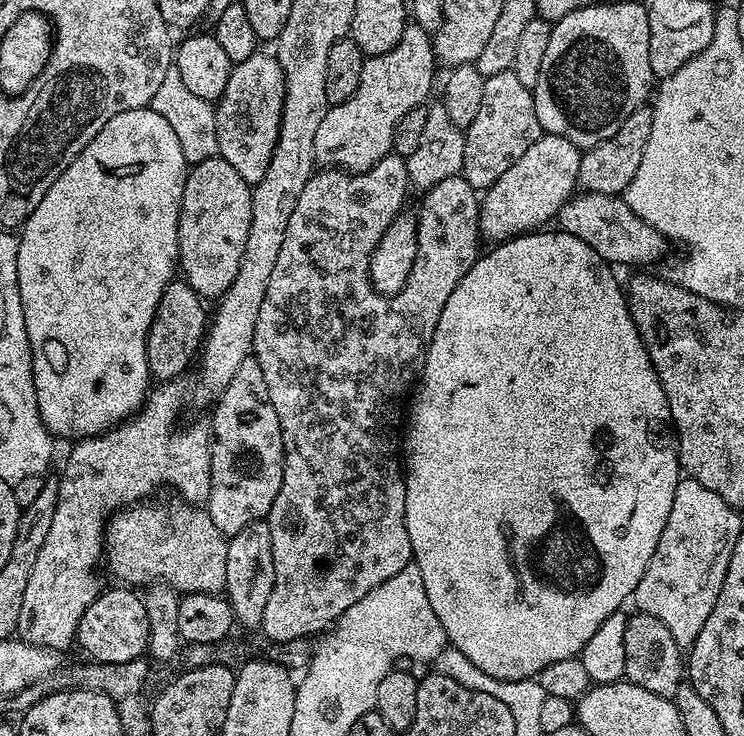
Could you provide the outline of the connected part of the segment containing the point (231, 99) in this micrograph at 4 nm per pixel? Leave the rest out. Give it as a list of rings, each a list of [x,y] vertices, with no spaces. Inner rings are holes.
[[[257,54],[233,65],[226,90],[215,105],[219,155],[255,186],[262,182],[276,149],[284,109],[284,71],[275,55]]]

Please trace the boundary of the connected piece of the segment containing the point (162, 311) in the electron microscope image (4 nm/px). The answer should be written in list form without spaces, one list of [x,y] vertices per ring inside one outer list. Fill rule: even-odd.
[[[176,278],[166,286],[146,338],[148,370],[157,381],[175,381],[180,378],[176,376],[182,375],[191,364],[193,367],[194,361],[201,355],[210,325],[210,316],[209,313],[204,313],[204,307],[205,301],[191,288],[187,280]]]

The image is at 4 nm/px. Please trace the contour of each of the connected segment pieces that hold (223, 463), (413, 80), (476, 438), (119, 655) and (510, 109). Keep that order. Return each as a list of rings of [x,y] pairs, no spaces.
[[[253,355],[238,366],[230,386],[214,405],[210,431],[212,433],[212,489],[206,511],[218,530],[231,538],[256,520],[264,520],[278,490],[284,473],[284,443],[278,414],[262,378],[262,366]]]
[[[411,22],[404,28],[394,50],[365,59],[362,82],[346,102],[329,107],[326,118],[314,134],[314,158],[324,170],[365,172],[383,156],[392,152],[394,126],[402,114],[421,107],[432,88],[432,71],[438,68],[432,50],[432,36],[422,26]]]
[[[537,230],[522,236],[513,236],[510,240],[497,243],[493,252],[488,252],[477,259],[476,265],[467,272],[454,286],[454,294],[442,306],[442,318],[438,318],[438,326],[434,330],[434,338],[428,347],[424,370],[418,380],[418,387],[410,400],[406,412],[406,431],[402,436],[402,448],[406,453],[406,530],[412,543],[412,559],[422,570],[422,583],[426,586],[426,598],[430,598],[430,606],[434,606],[434,614],[438,614],[438,622],[442,622],[442,630],[447,643],[457,648],[466,658],[478,666],[487,675],[500,680],[526,680],[539,677],[541,670],[554,662],[562,662],[571,656],[579,657],[581,650],[590,642],[594,630],[610,618],[610,614],[621,611],[624,603],[629,603],[635,593],[642,574],[646,574],[646,566],[650,566],[650,558],[654,558],[654,546],[658,546],[658,538],[662,538],[662,530],[666,526],[666,518],[670,518],[670,505],[674,503],[674,490],[682,478],[678,437],[672,422],[672,415],[666,402],[666,394],[662,390],[662,382],[650,362],[650,354],[634,326],[634,318],[628,309],[628,297],[625,289],[616,281],[613,265],[603,260],[582,238],[574,238],[574,234],[563,230],[548,232]]]
[[[116,587],[120,588],[101,591],[86,614],[82,614],[76,631],[79,647],[84,647],[90,654],[88,656],[98,663],[129,663],[143,657],[148,651],[150,622],[146,618],[144,601],[127,587]]]
[[[511,70],[485,76],[482,103],[474,122],[464,132],[464,158],[461,175],[472,188],[487,190],[542,135],[538,114],[534,110],[532,89],[522,86],[518,74]]]

